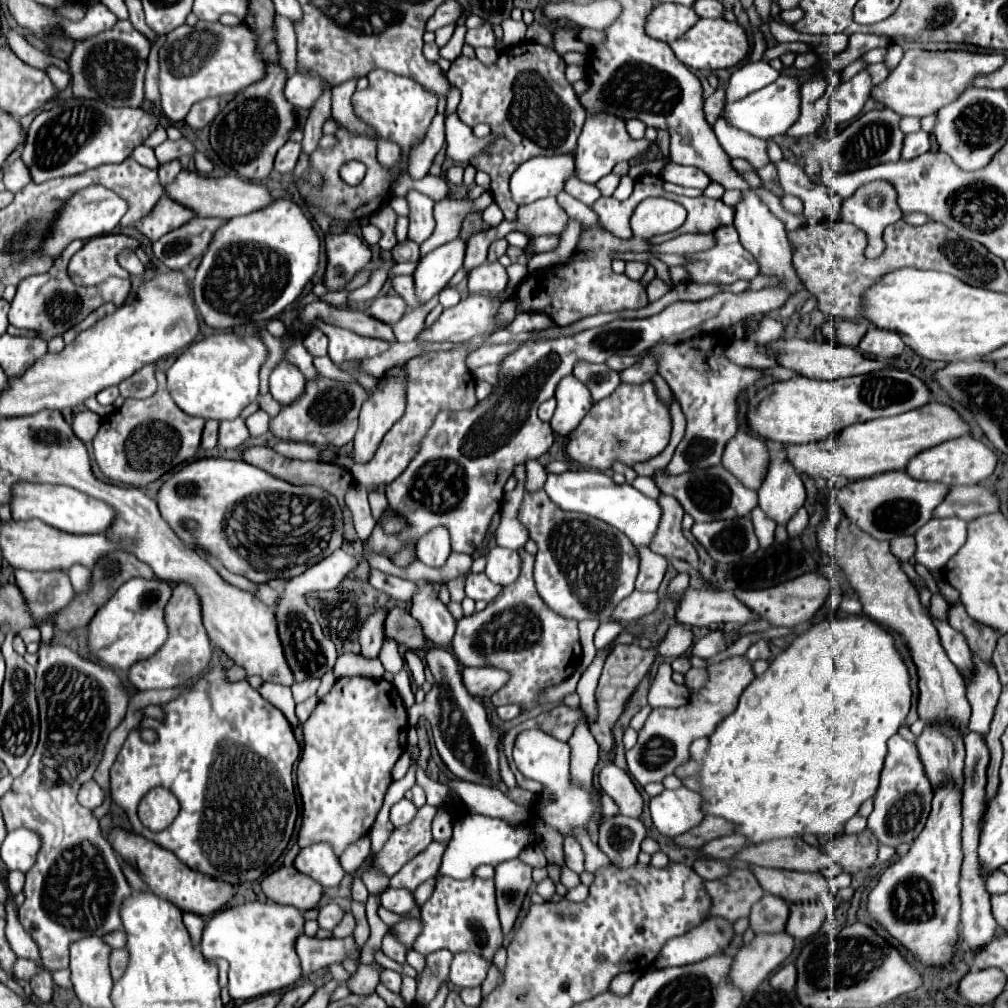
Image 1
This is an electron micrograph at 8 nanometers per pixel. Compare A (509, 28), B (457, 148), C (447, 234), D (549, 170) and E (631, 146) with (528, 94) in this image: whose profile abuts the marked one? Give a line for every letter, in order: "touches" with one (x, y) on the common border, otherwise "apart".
A: touches (516, 44)
B: touches (484, 148)
C: touches (492, 194)
D: touches (524, 162)
E: touches (580, 132)

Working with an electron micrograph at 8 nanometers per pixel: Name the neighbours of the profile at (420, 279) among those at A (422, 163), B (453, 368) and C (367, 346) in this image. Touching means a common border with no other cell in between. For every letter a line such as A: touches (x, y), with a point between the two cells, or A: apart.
A: apart
B: apart
C: apart

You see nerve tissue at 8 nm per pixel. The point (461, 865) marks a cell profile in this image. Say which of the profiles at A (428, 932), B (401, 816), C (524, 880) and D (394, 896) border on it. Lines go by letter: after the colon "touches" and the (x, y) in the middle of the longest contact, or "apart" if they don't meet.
A: touches (455, 878)
B: apart
C: touches (506, 860)
D: apart

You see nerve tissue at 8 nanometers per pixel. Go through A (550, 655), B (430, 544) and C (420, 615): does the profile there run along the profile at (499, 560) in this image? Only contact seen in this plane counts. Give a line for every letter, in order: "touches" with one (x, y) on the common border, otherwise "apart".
A: touches (520, 569)
B: apart
C: apart

